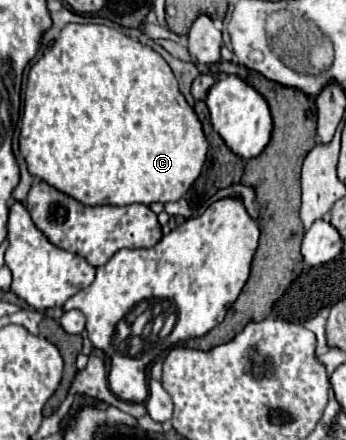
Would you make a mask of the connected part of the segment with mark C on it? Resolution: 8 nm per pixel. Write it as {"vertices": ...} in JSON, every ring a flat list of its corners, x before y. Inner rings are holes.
{"vertices":[[68,24,64,26,60,38,52,44,50,50,44,52,44,56,32,64,28,74,28,86,26,86,26,98,24,98,24,116,22,116,22,130,20,130,20,152,28,164,28,172,32,176,38,176,40,180,52,184,56,190,76,198,82,204,88,206,128,206,128,204,152,204,152,202,174,202,180,200,192,182,200,176,202,166,206,162,208,142,202,132,202,124,196,116,196,112,190,108,182,92,178,90,178,82,166,64,166,60,154,52,152,48,128,38,126,34,118,32,116,28,108,28,102,24]]}

